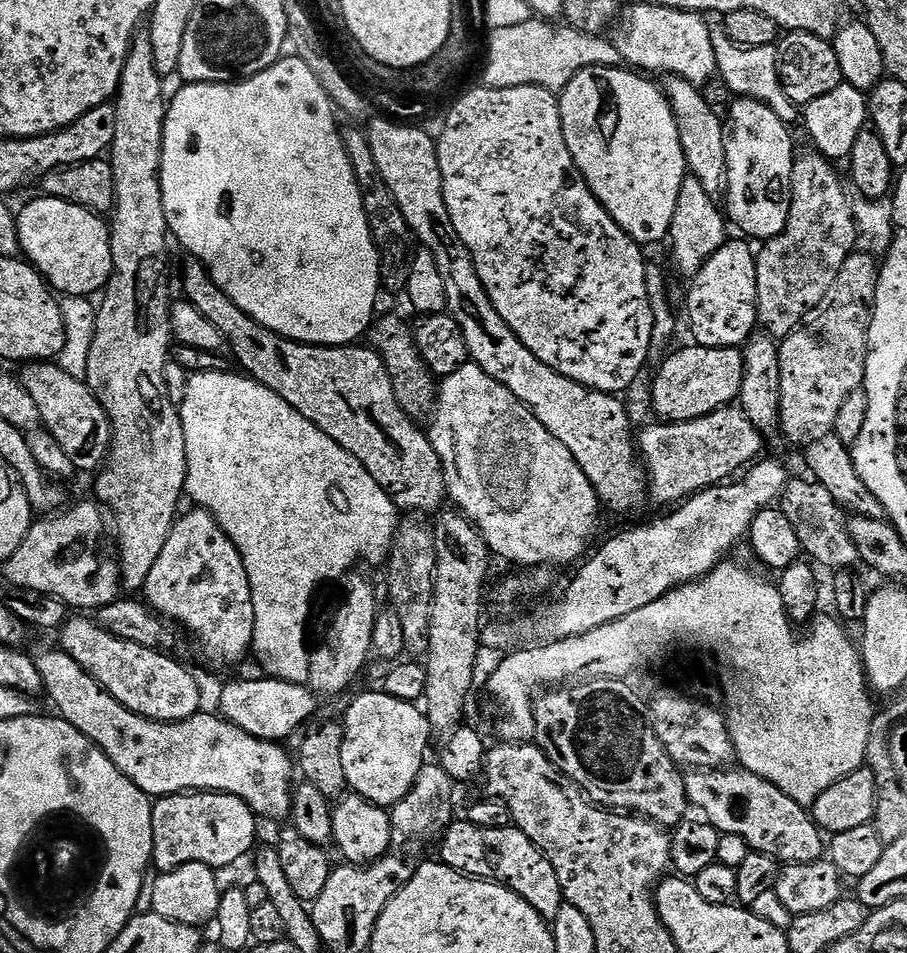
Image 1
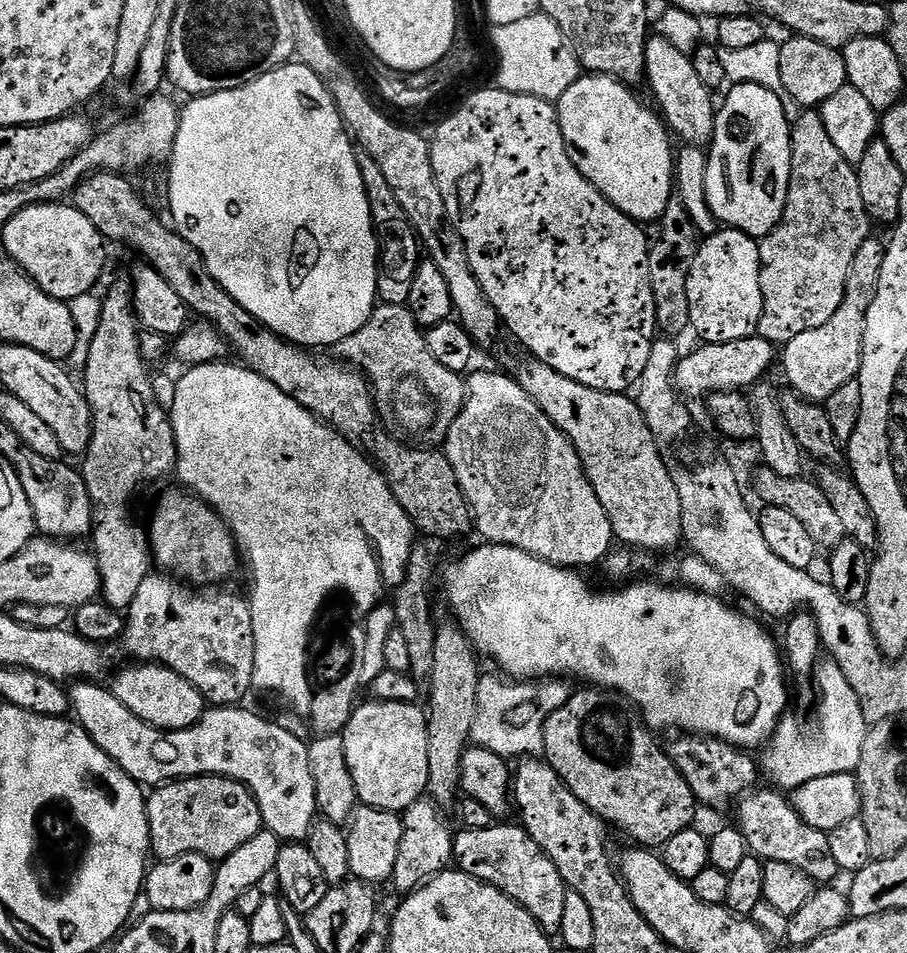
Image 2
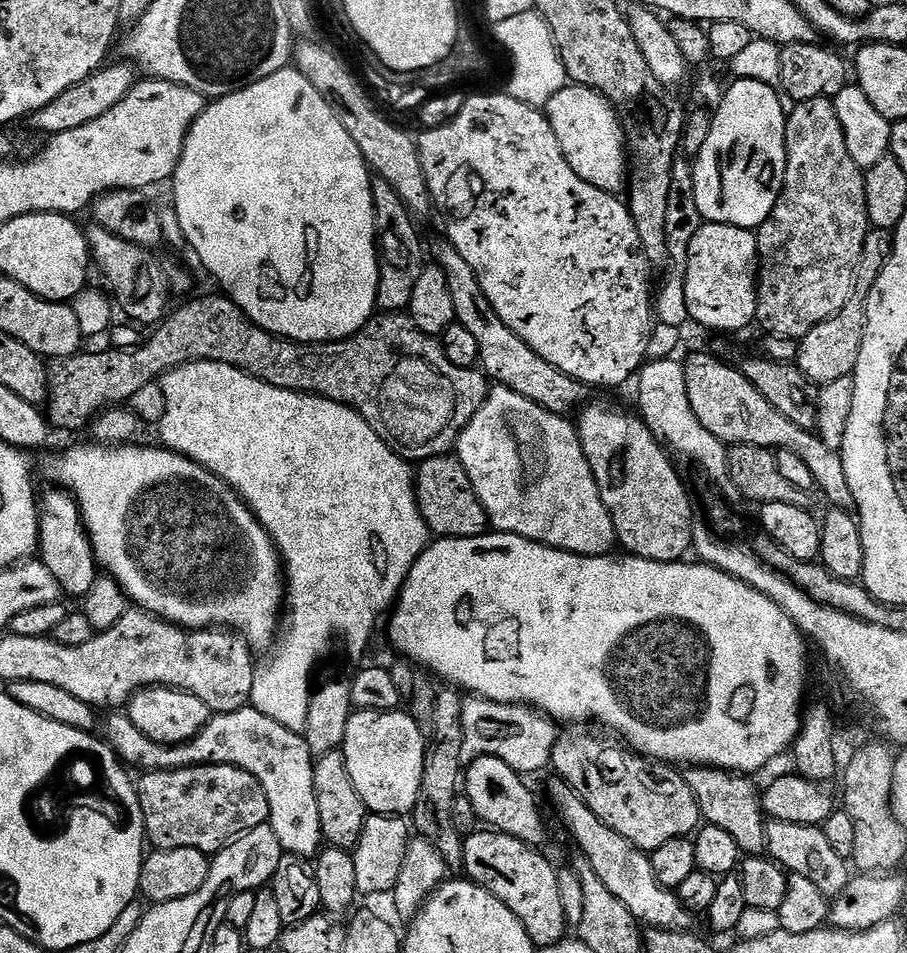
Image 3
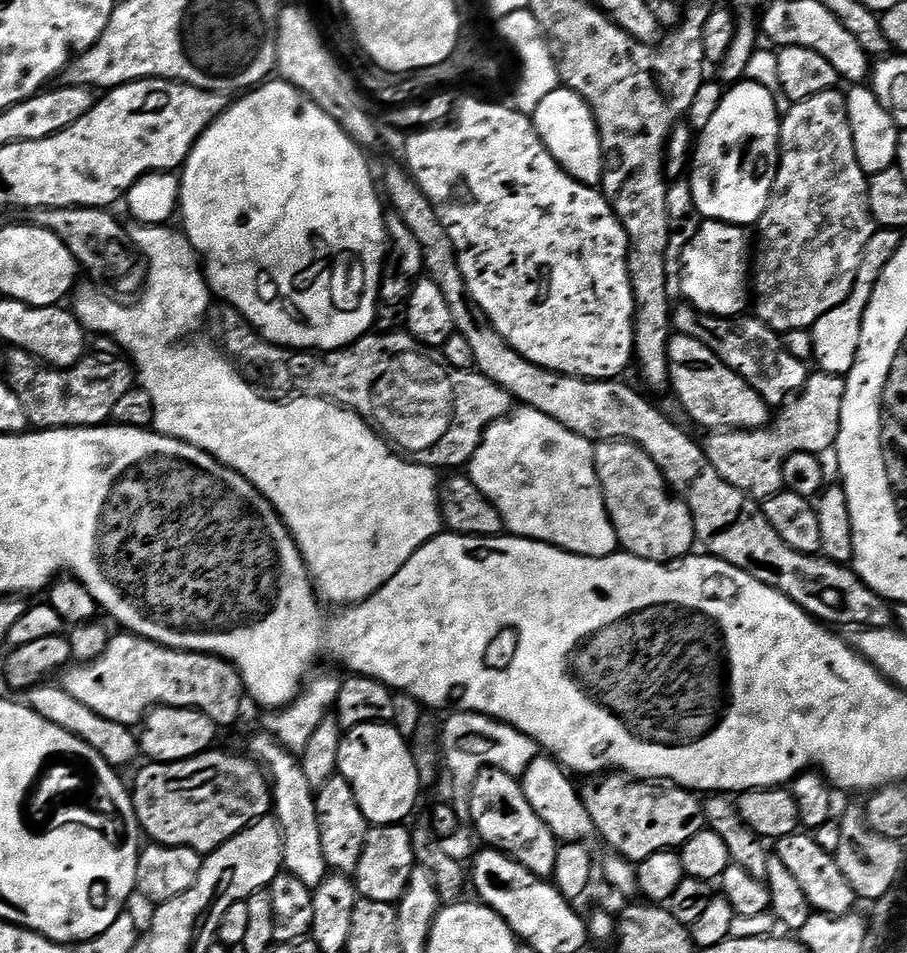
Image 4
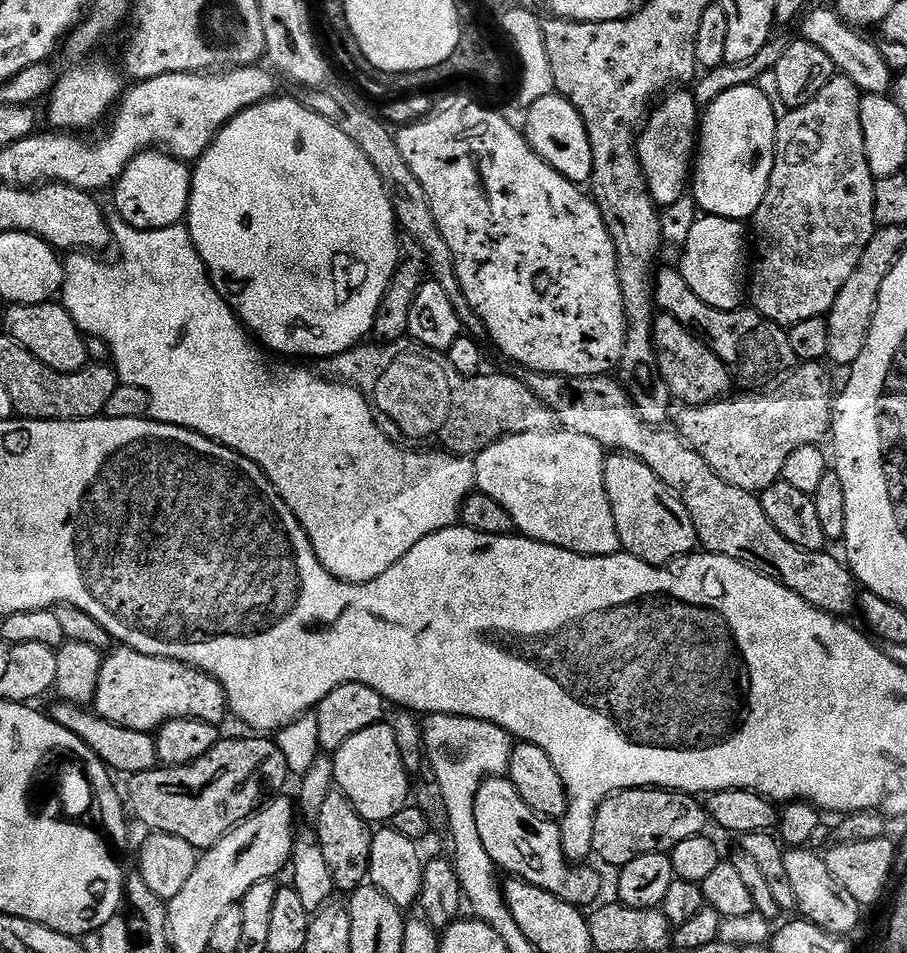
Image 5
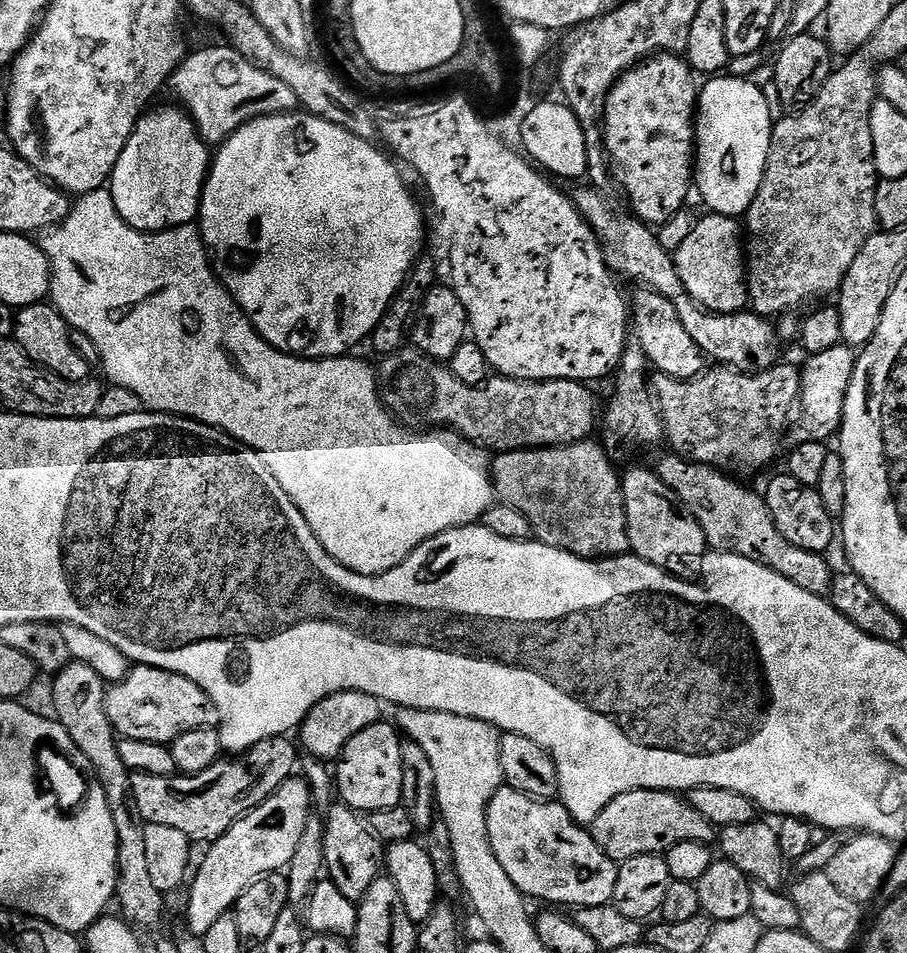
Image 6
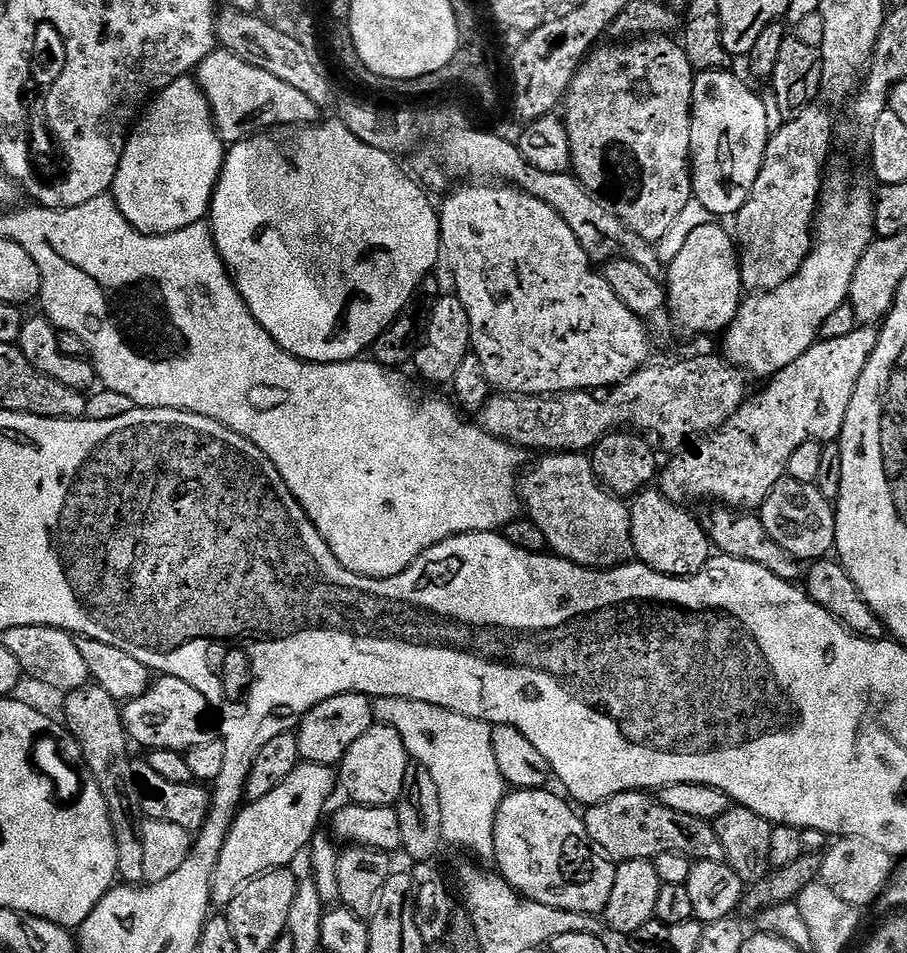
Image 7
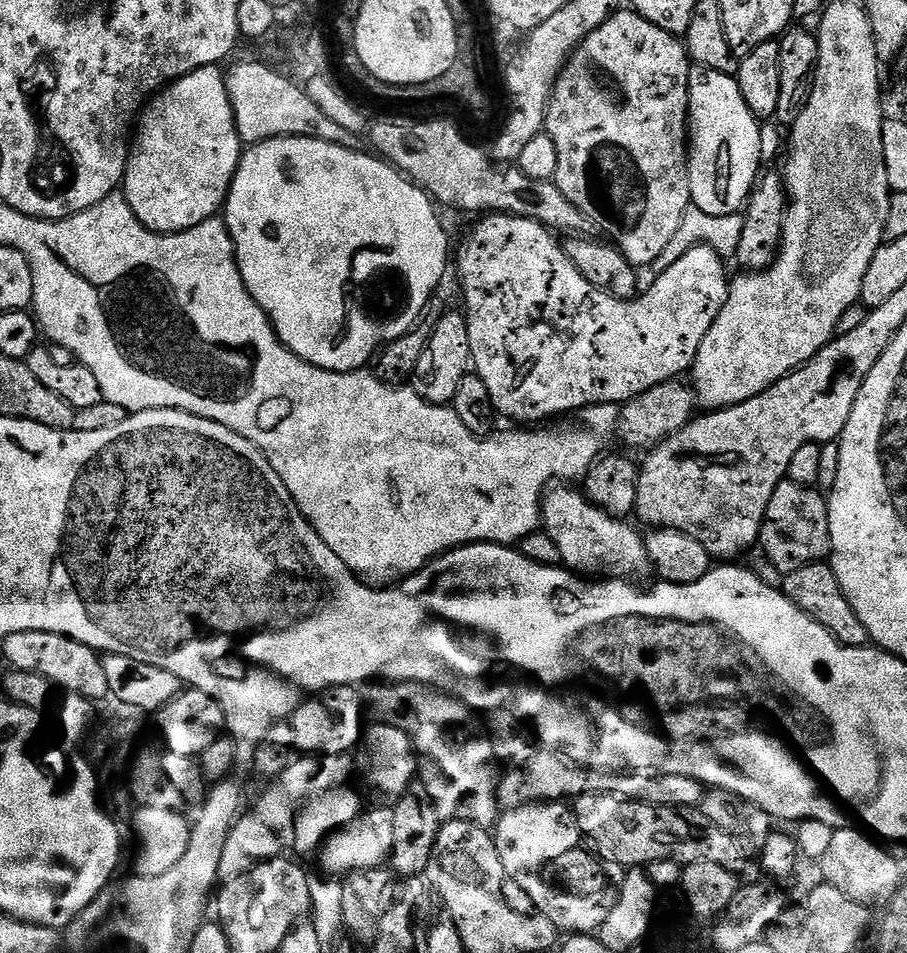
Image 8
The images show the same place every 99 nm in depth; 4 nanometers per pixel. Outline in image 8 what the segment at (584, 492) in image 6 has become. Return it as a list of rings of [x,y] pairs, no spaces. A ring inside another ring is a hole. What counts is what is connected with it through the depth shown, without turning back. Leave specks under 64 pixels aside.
[[[549,487],[542,501],[542,528],[549,538],[558,546],[558,554],[563,567],[588,578],[636,578],[653,571],[652,559],[644,545],[644,536],[636,533],[628,525],[627,519],[612,516],[597,507],[584,495],[583,491],[572,488]]]

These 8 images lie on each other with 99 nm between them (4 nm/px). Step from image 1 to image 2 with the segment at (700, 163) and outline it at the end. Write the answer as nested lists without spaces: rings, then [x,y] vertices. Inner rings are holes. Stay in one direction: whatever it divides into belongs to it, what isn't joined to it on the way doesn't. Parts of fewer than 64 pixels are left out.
[[[653,35],[644,51],[644,76],[646,84],[648,80],[653,94],[656,95],[655,107],[662,113],[665,125],[675,135],[677,132],[684,139],[685,145],[711,145],[718,108],[715,103],[712,105],[714,92],[698,78],[691,55],[678,50],[678,46],[674,46],[663,36]]]

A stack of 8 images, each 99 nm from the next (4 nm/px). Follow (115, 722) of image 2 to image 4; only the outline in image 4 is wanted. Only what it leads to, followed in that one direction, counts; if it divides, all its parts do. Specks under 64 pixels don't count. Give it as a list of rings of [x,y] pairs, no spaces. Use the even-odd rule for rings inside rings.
[[[263,730],[249,742],[247,751],[251,759],[266,769],[272,785],[274,816],[278,821],[284,838],[283,867],[294,878],[306,882],[306,886],[315,889],[329,875],[330,869],[322,854],[322,838],[320,837],[320,815],[316,809],[316,792],[306,782],[306,774],[302,774],[300,761],[289,752],[283,744]]]

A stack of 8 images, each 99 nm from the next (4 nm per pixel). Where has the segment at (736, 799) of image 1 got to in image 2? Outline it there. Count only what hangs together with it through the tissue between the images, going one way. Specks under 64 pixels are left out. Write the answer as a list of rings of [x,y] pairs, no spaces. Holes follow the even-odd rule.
[[[776,790],[771,791],[753,791],[739,801],[738,827],[744,837],[748,839],[749,849],[765,862],[769,860],[786,862],[790,866],[802,870],[817,885],[828,886],[835,876],[841,875],[838,862],[834,862],[834,854],[830,854],[828,833],[814,830],[814,826],[806,823],[792,808],[787,795]]]

